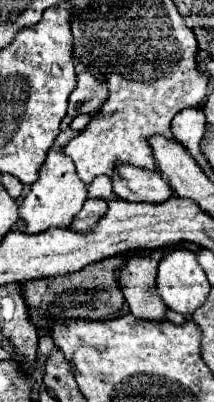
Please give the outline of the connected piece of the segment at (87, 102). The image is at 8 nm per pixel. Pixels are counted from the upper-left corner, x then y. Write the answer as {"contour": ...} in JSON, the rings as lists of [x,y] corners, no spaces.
{"contour":[[[83,68],[77,78],[77,86],[69,98],[69,116],[75,118],[79,114],[97,114],[107,102],[107,94],[107,84],[91,74],[89,68]]]}

